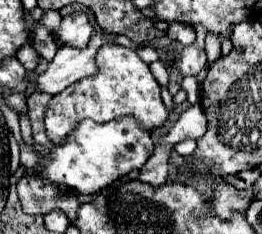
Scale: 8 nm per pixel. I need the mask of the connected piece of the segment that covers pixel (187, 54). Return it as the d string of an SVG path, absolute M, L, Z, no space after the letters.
M195 46L183 48L179 58L179 70L183 76L197 76L205 64L207 64L205 50L197 50Z

